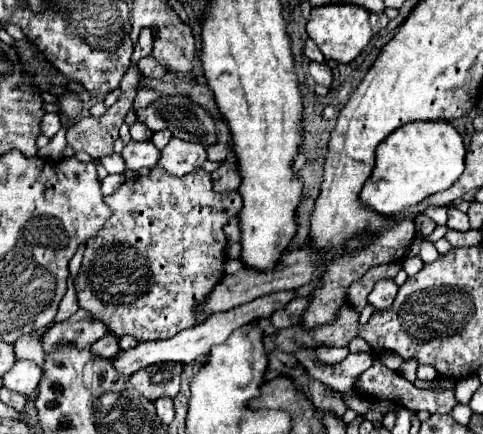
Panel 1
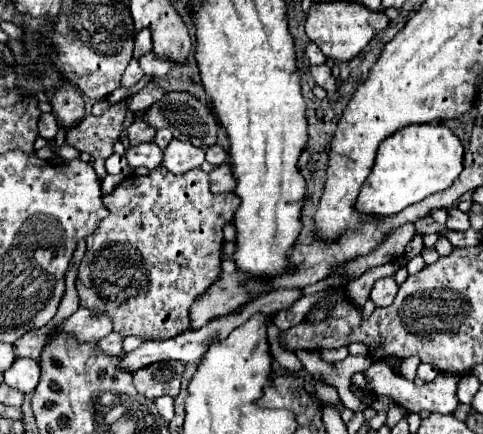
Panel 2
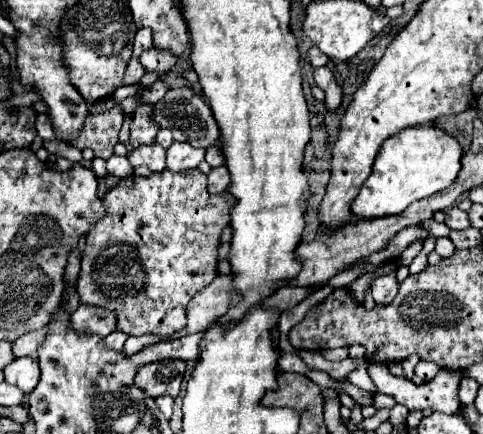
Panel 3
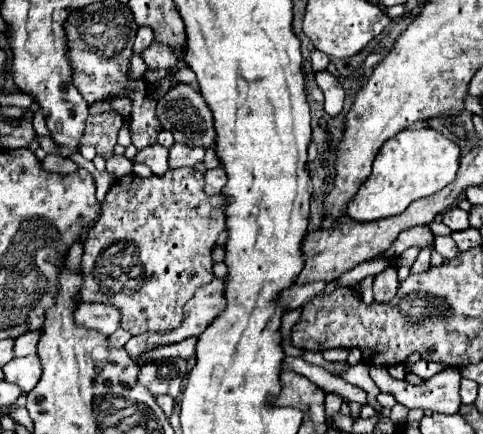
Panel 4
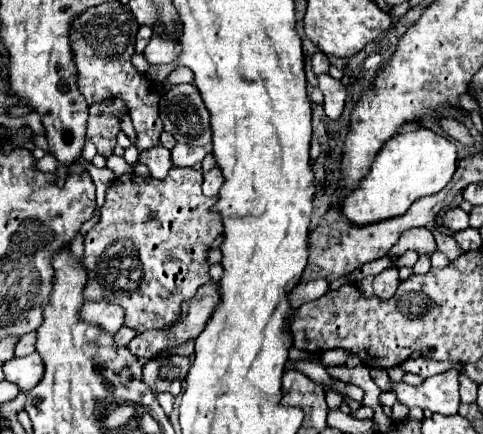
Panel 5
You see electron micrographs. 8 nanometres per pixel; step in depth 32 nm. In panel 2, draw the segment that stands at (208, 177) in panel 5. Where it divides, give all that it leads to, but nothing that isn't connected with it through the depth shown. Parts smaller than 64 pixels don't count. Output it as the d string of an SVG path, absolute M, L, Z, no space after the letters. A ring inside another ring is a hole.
M222 164L222 166L216 166L212 172L210 172L210 190L214 194L220 194L220 192L230 192L234 188L234 176L232 176L232 170L228 164Z

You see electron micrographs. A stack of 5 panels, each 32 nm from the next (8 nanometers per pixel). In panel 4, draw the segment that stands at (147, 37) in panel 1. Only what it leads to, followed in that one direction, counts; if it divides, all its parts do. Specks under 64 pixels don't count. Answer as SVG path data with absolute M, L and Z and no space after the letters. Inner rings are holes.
M140 28L138 34L136 34L136 42L134 42L134 54L142 54L144 48L148 48L148 44L154 40L154 34L152 34L152 28Z

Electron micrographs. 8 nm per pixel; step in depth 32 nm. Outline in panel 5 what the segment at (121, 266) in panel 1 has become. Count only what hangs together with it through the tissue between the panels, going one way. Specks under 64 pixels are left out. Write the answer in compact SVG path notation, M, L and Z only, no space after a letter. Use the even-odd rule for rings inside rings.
M172 168L164 180L144 178L134 172L116 178L106 190L100 222L84 236L82 260L88 268L84 298L120 304L126 312L124 324L138 332L174 324L180 316L180 304L190 300L202 284L210 282L206 254L210 242L222 232L220 216L210 210L212 204L216 204L216 198L202 194L202 172L196 172L194 168Z

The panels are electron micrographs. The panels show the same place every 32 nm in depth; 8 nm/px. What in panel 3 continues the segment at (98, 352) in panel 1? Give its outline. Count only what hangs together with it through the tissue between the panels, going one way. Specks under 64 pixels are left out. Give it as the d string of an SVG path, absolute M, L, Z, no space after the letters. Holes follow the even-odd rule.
M116 330L116 332L112 332L110 336L106 336L106 338L104 338L104 344L106 344L106 348L110 348L110 350L114 350L114 352L122 352L126 338L128 338L128 334L126 334L126 332Z

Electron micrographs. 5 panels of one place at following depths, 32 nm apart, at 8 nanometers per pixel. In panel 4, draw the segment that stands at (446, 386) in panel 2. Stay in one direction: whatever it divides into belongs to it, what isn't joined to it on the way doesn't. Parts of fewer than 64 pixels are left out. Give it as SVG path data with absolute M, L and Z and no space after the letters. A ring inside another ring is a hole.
M370 366L370 376L382 392L394 394L396 402L406 408L422 408L440 414L456 414L460 408L460 370L448 368L430 380L424 380L420 386L412 386L406 380L394 380L386 368Z

